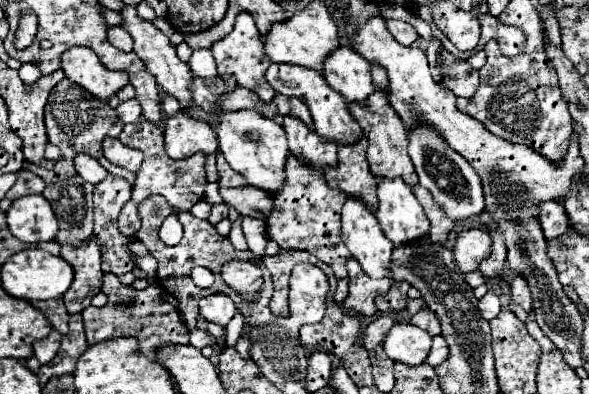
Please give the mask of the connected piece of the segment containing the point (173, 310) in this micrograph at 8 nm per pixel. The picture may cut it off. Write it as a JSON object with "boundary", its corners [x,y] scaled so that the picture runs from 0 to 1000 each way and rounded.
{"boundary":[[[180,690],[173,741],[183,751],[180,777],[160,782],[149,777],[139,787],[143,838],[149,873],[163,873],[173,863],[200,858],[200,853],[228,853],[238,868],[238,888],[258,919],[268,919],[268,878],[275,873],[319,873],[319,832],[309,817],[309,802],[299,777],[275,761],[275,736],[265,721],[255,721],[248,736],[231,736],[200,711],[197,695]]]}

